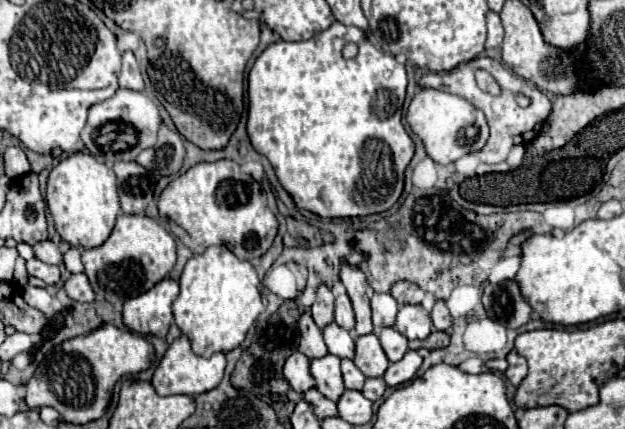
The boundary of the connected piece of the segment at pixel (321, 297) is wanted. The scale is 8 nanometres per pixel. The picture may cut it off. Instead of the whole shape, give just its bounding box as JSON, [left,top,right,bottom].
[311,284,335,328]

